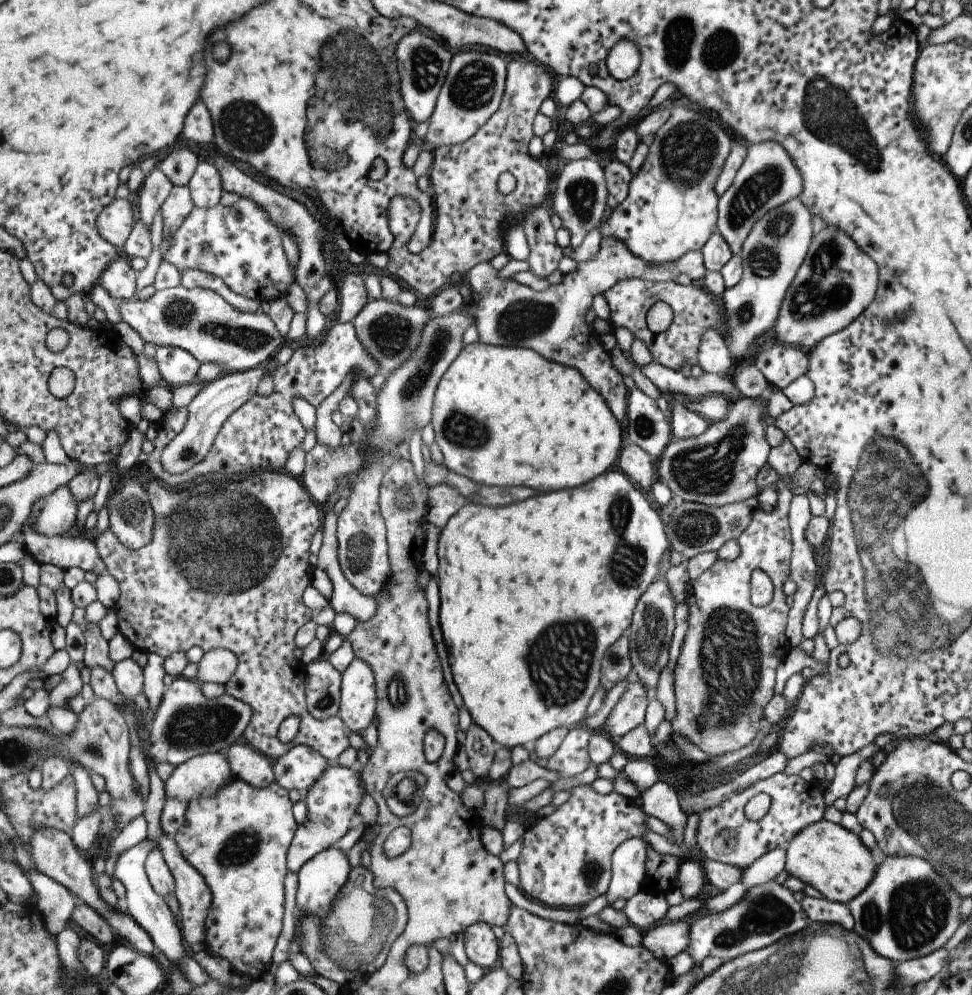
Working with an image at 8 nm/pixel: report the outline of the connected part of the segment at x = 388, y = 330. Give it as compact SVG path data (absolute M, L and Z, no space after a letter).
M385 298L371 300L357 318L357 332L365 350L379 362L385 376L401 370L419 350L423 334L431 322L431 310L423 306L405 306L401 302L391 302Z

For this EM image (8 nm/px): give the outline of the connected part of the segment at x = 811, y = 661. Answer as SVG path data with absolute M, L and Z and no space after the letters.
M791 648L789 654L777 664L775 668L775 684L773 684L773 694L783 694L785 682L789 680L789 676L799 674L803 668L813 668L817 674L823 674L825 670L829 670L829 662L823 660L815 660L813 656L807 656L801 648Z

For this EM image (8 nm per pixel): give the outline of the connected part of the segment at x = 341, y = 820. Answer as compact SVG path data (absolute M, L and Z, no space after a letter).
M333 764L325 776L313 786L305 802L309 804L309 820L299 826L297 838L293 840L293 846L289 850L289 870L299 872L305 868L305 864L317 854L337 846L351 830L353 830L353 820L357 816L357 810L363 802L363 798L369 794L367 782L357 768L343 768L341 764Z

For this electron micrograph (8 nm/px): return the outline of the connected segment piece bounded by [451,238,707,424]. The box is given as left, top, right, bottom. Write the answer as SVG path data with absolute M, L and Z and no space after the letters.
M601 238L599 254L589 262L579 262L577 268L563 276L563 282L545 292L537 292L529 286L519 284L513 278L499 278L499 270L495 270L489 262L475 266L469 274L455 274L451 284L469 282L471 288L481 294L477 308L471 308L471 314L477 320L479 342L487 346L503 346L503 348L529 348L537 350L551 362L575 368L593 390L597 390L607 408L611 410L617 422L625 424L627 418L627 386L623 386L623 376L611 366L609 354L601 350L599 340L591 326L585 324L585 312L591 308L591 298L603 294L611 286L623 280L645 280L645 282L671 282L685 274L689 282L701 284L707 268L703 266L703 254L687 252L677 262L667 266L649 266L641 258L633 256L623 242L615 238Z

